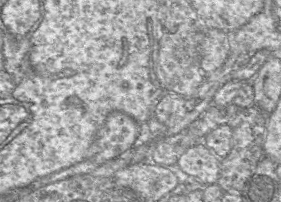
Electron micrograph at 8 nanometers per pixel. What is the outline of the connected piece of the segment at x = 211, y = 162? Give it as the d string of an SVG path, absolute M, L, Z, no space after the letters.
M198 142L178 158L177 165L184 173L197 178L207 186L217 183L221 160L204 142Z

